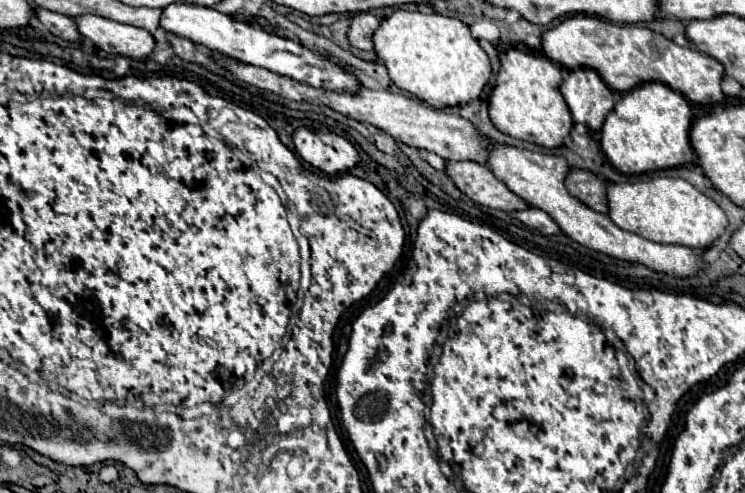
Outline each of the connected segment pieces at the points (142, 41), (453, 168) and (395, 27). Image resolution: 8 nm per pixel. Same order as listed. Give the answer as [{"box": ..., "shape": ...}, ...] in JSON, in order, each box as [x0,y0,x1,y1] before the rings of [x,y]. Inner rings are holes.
[{"box":[73,13,155,59],"shape":[[[91,13],[73,17],[73,23],[85,39],[91,39],[99,49],[107,53],[145,59],[155,47],[153,35],[135,25],[115,23],[113,19]]]},{"box":[447,161,529,213],"shape":[[[449,161],[447,175],[455,181],[459,191],[483,207],[507,213],[523,211],[529,207],[525,199],[507,189],[507,185],[501,183],[485,165],[471,161]]]},{"box":[373,9,491,109],"shape":[[[397,9],[381,21],[373,43],[391,81],[435,109],[477,99],[491,75],[485,51],[471,37],[469,27],[455,17]]]}]

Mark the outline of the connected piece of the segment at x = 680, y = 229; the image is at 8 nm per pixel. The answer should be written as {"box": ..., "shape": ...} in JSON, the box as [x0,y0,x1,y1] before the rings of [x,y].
{"box":[607,177,727,249],"shape":[[[655,177],[649,181],[619,183],[607,187],[607,195],[609,217],[613,219],[613,223],[655,243],[675,243],[705,249],[711,247],[727,227],[723,209],[685,179]]]}

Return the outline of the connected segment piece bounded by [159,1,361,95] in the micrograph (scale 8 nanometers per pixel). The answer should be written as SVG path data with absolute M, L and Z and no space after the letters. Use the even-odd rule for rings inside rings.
M175 1L167 7L163 7L161 11L163 11L163 19L159 19L161 29L173 31L185 39L191 39L197 45L205 45L211 51L219 51L219 53L229 55L233 59L239 59L243 63L275 71L279 75L295 79L299 83L307 83L311 87L335 91L339 95L359 93L359 89L361 89L359 77L355 73L345 71L341 65L331 61L329 57L315 53L313 49L301 45L295 39L285 39L285 37L279 37L275 33L267 33L261 27L253 27L245 21L237 21L229 15L223 15L213 7L199 7L199 5Z

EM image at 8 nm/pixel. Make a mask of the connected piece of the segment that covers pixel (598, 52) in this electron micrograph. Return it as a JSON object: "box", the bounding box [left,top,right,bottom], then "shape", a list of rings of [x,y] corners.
{"box":[541,15,725,103],"shape":[[[579,15],[563,19],[559,25],[547,29],[541,41],[543,53],[551,61],[567,69],[593,69],[613,91],[629,91],[639,83],[659,81],[673,91],[679,91],[693,103],[719,103],[725,99],[721,91],[723,65],[719,61],[705,53],[699,53],[697,49],[679,47],[663,35],[645,27],[615,25],[597,17]]]}

